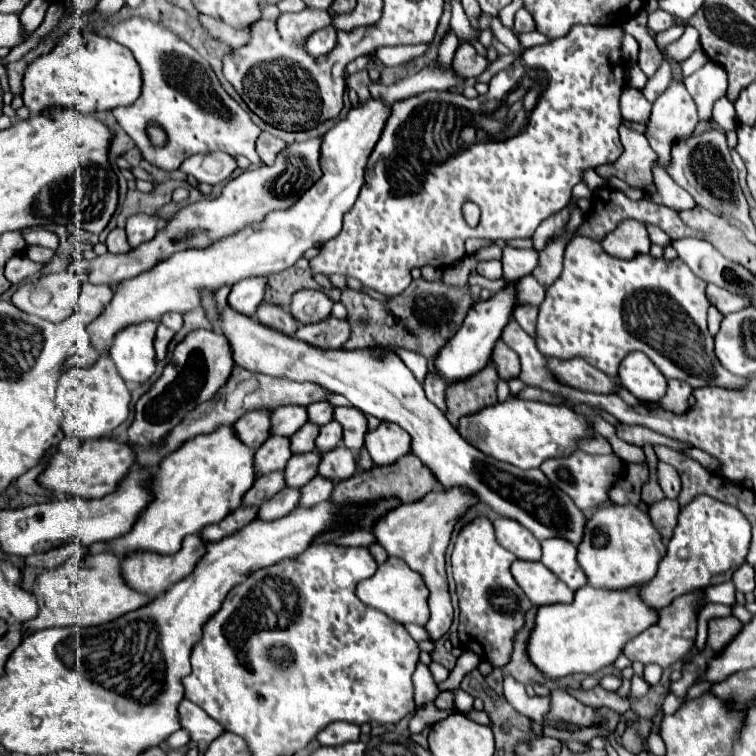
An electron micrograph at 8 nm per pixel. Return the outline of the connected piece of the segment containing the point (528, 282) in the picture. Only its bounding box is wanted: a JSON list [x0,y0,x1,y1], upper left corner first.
[520,274,546,306]

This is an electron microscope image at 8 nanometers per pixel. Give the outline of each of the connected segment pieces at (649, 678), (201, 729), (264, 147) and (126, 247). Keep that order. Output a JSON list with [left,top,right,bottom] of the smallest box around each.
[[644,664,663,685],[180,700,224,744],[256,132,286,164],[106,228,132,254]]

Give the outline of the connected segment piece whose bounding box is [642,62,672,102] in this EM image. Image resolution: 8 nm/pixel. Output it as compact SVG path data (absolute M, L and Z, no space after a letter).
M662 62L662 68L660 72L656 72L656 76L652 76L646 84L646 88L642 90L642 94L646 96L648 102L654 102L662 92L666 92L666 88L670 86L670 66L668 62Z

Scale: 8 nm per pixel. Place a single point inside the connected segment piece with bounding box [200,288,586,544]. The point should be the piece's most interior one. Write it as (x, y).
(385, 389)

